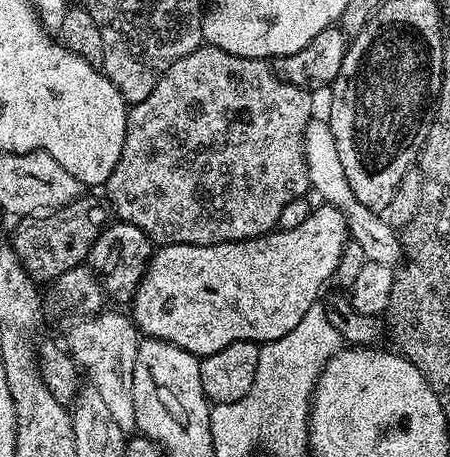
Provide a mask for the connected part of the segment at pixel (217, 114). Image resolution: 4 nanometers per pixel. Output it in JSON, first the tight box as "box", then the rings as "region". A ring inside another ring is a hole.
{"box":[105,43,313,245],"region":[[[204,43],[193,54],[185,54],[185,58],[177,58],[165,74],[153,86],[153,94],[141,102],[130,105],[127,114],[127,133],[125,146],[121,146],[121,158],[117,166],[113,166],[113,174],[109,174],[105,185],[105,199],[114,215],[124,224],[132,224],[140,228],[156,245],[165,244],[224,244],[234,240],[251,240],[254,236],[265,236],[278,225],[281,210],[289,206],[289,202],[306,197],[311,182],[306,166],[306,154],[303,152],[303,139],[307,124],[313,119],[311,113],[312,93],[305,88],[286,84],[274,67],[266,60],[254,60],[237,54],[229,54],[225,50]]]}

